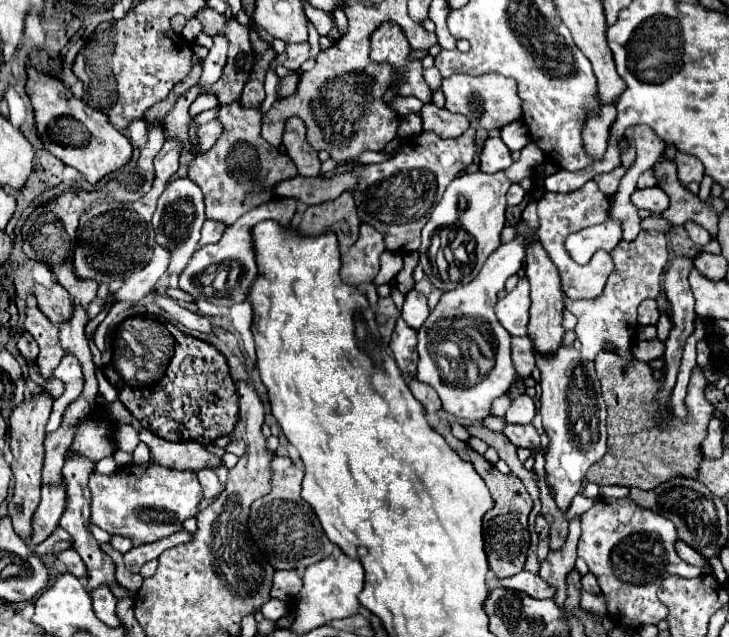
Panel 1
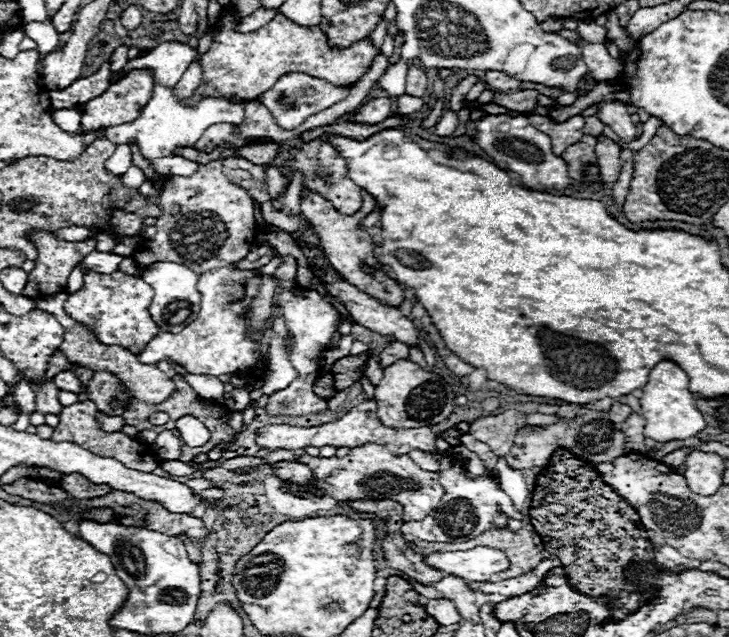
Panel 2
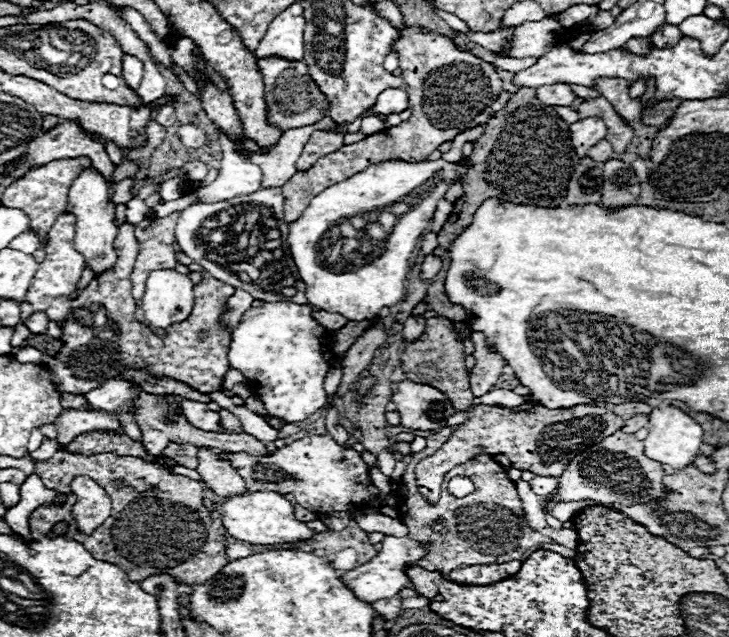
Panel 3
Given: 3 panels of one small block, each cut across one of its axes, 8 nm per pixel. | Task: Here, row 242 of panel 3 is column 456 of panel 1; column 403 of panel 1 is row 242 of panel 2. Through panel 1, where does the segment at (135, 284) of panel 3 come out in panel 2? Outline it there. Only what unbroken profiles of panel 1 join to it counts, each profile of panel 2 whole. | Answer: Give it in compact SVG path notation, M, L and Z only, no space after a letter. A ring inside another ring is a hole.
M222 162L200 166L200 172L188 178L166 178L162 202L166 214L156 222L156 236L152 240L146 240L134 252L134 260L140 266L148 266L154 260L176 260L178 264L188 264L188 268L192 268L196 274L204 274L212 268L246 258L250 252L256 238L254 200L246 194L246 190L232 184L222 174ZM172 204L180 204L182 212L170 214Z

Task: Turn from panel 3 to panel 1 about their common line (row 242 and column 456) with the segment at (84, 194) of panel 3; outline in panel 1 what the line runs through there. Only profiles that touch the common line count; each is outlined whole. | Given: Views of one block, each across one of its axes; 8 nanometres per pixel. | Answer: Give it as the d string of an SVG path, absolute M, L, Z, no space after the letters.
M454 74L442 82L444 96L446 96L446 108L450 112L462 114L470 120L470 128L478 130L492 130L502 128L510 122L522 120L522 98L518 96L518 88L514 80L500 76L500 74L486 74L486 76L466 76L466 74Z

